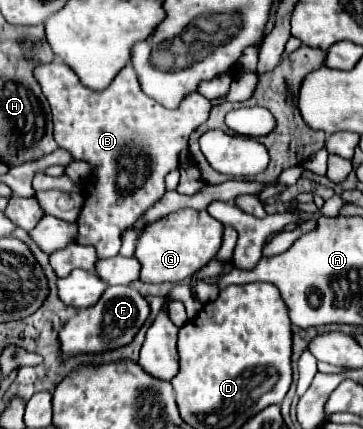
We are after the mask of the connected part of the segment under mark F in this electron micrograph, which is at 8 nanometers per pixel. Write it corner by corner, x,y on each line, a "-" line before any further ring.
108,287
96,305
88,309
80,309
76,317
66,321
60,329
60,343
64,355
76,353
102,353
108,349
116,349
134,339
136,331
142,327
150,313
146,299
132,287

